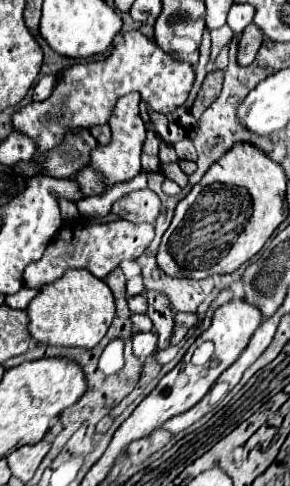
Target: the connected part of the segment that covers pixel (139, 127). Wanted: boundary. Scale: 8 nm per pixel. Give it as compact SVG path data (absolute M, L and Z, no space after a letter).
M138 93L124 95L118 101L118 105L114 107L112 117L110 117L112 143L110 145L98 145L92 151L90 165L104 173L104 179L106 179L108 187L112 187L112 185L116 185L120 181L130 181L132 177L136 177L142 171L142 167L140 167L140 153L142 153L142 143L144 143L144 137L146 137L146 127L144 127L144 121L140 119L138 103L140 103L140 95Z

